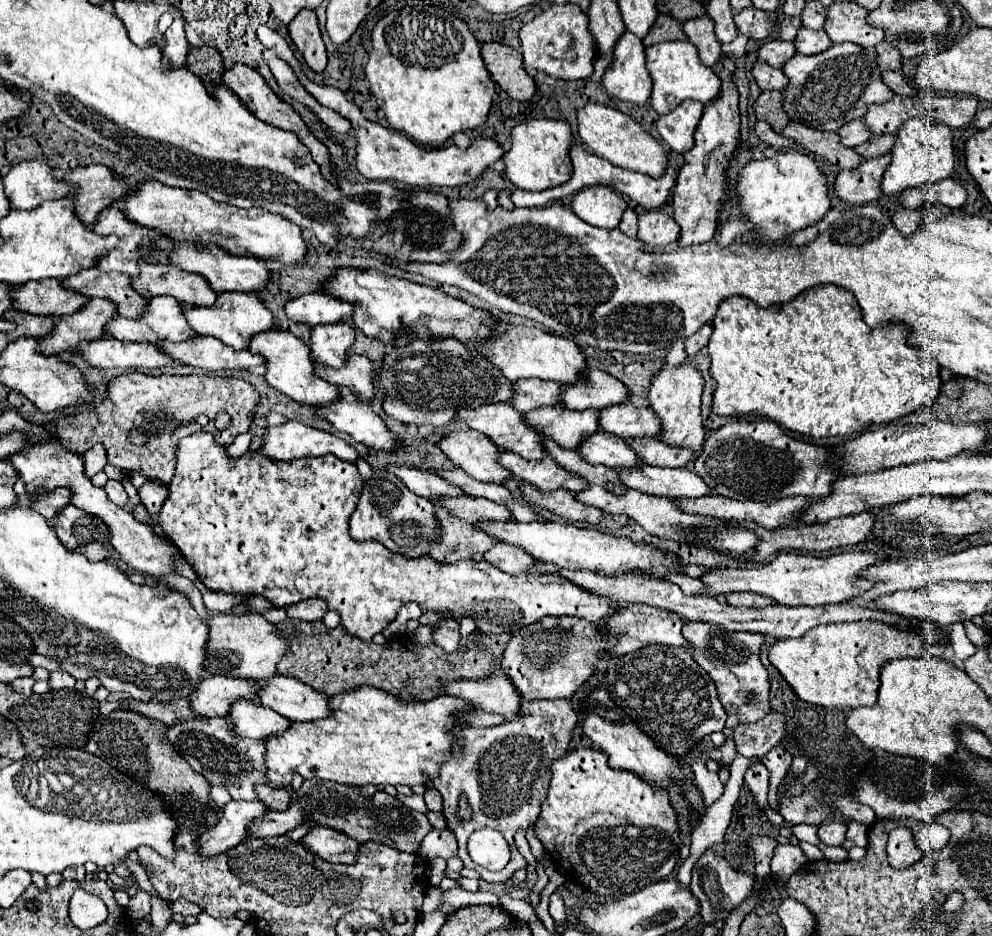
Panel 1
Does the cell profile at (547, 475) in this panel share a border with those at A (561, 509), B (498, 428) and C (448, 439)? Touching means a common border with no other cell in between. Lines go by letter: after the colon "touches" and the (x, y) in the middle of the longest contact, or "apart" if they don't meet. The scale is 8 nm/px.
A: touches (548, 491)
B: touches (521, 456)
C: touches (502, 465)

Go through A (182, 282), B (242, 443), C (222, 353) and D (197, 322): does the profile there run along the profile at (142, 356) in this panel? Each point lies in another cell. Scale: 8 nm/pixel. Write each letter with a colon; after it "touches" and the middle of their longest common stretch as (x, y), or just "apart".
A: apart
B: apart
C: touches (166, 353)
D: apart

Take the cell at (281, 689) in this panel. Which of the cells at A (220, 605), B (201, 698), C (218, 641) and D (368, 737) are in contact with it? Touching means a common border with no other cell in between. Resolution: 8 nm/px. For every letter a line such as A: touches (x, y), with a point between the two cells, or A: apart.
A: apart
B: touches (256, 691)
C: touches (267, 678)
D: touches (318, 717)

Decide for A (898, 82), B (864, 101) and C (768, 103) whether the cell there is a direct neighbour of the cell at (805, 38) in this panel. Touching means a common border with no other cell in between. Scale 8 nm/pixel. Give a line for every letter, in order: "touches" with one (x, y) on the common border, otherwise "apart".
A: apart
B: touches (816, 53)
C: apart

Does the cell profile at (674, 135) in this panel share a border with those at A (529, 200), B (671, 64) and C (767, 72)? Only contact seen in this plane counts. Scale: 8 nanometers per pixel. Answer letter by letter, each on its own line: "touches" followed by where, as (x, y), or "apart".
A: touches (674, 151)
B: touches (681, 102)
C: apart

